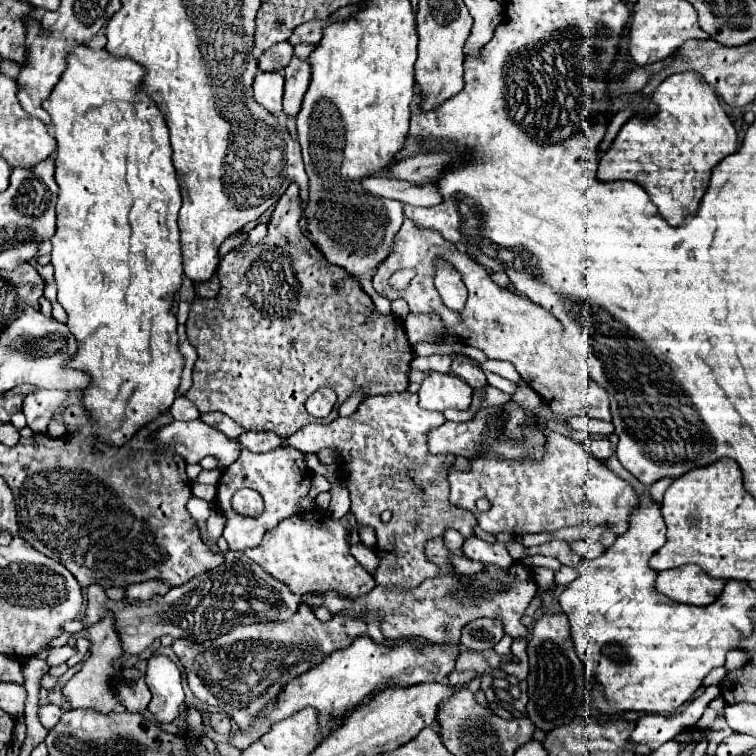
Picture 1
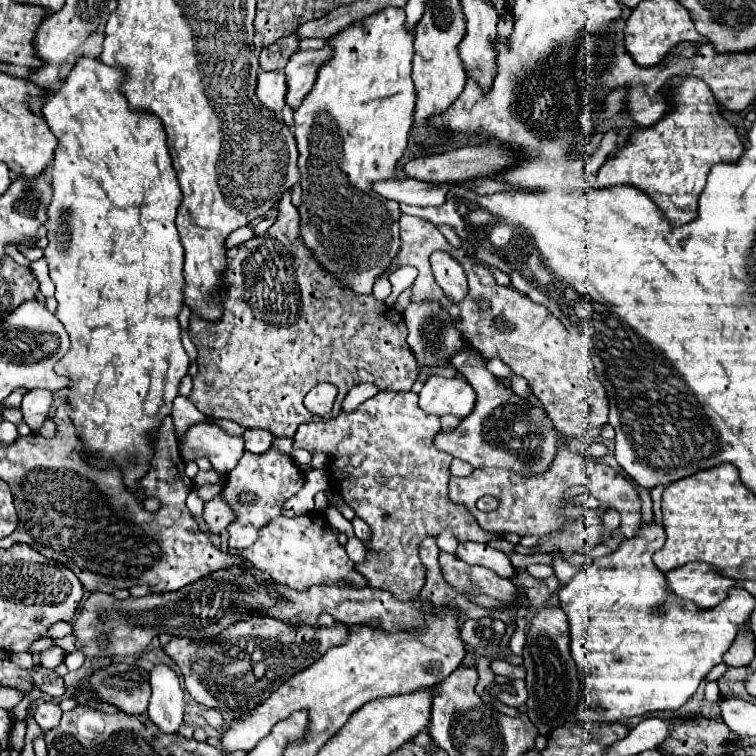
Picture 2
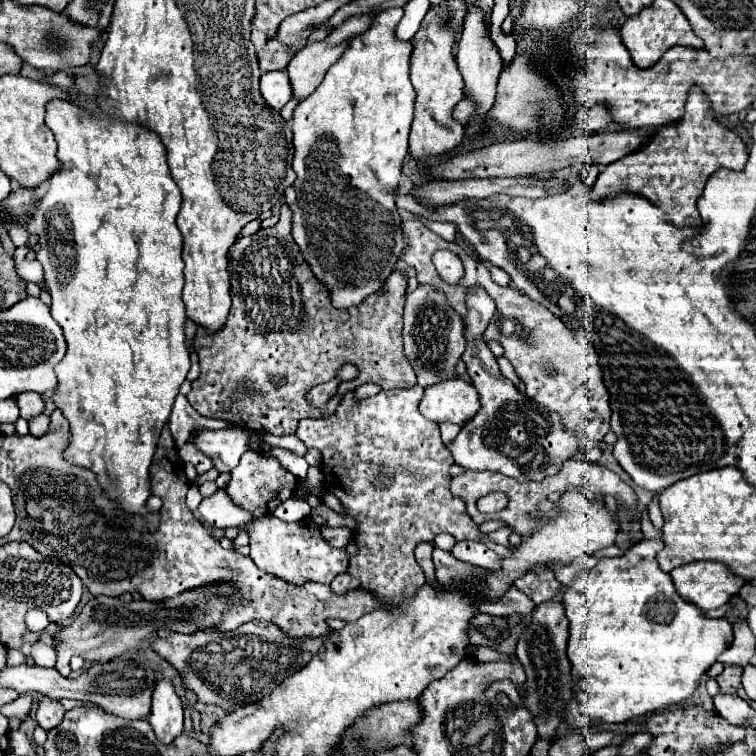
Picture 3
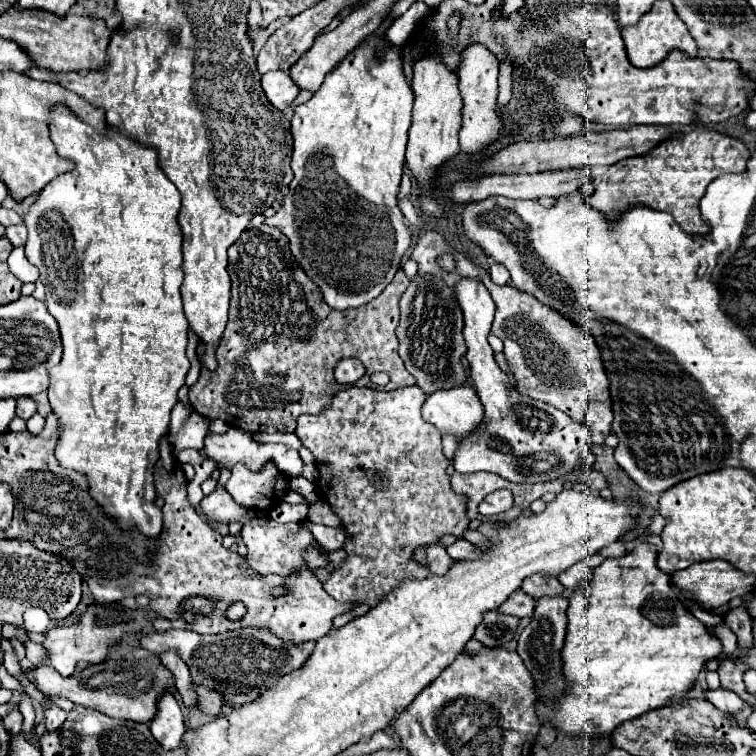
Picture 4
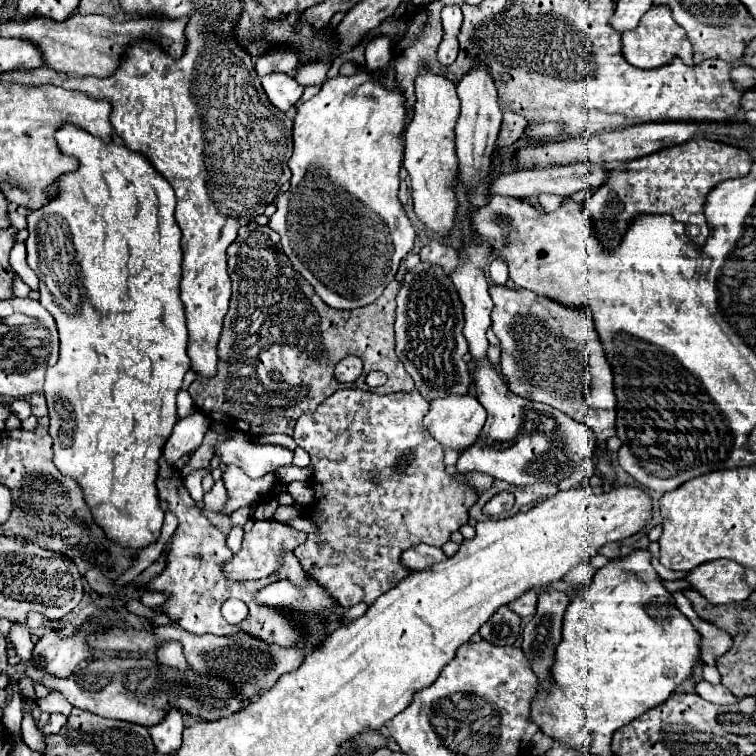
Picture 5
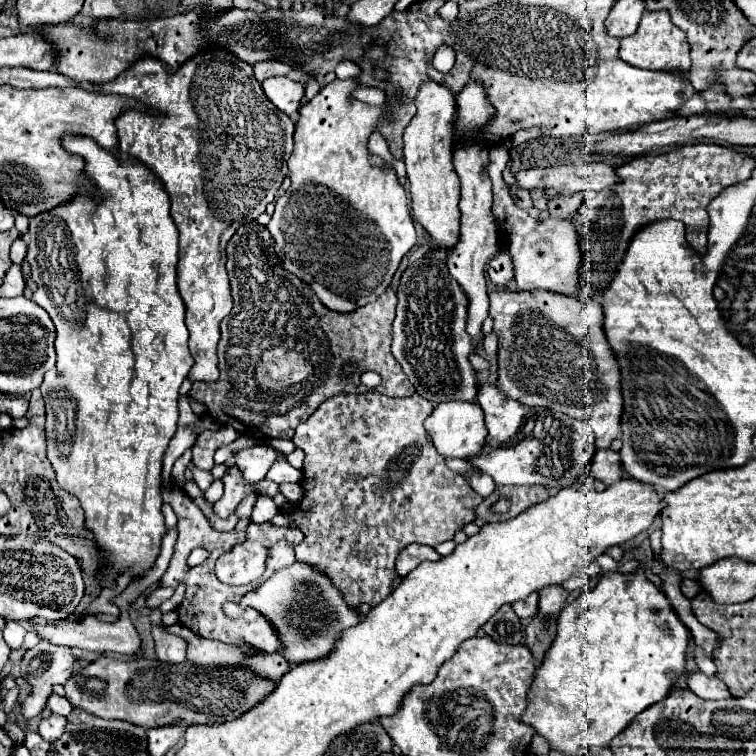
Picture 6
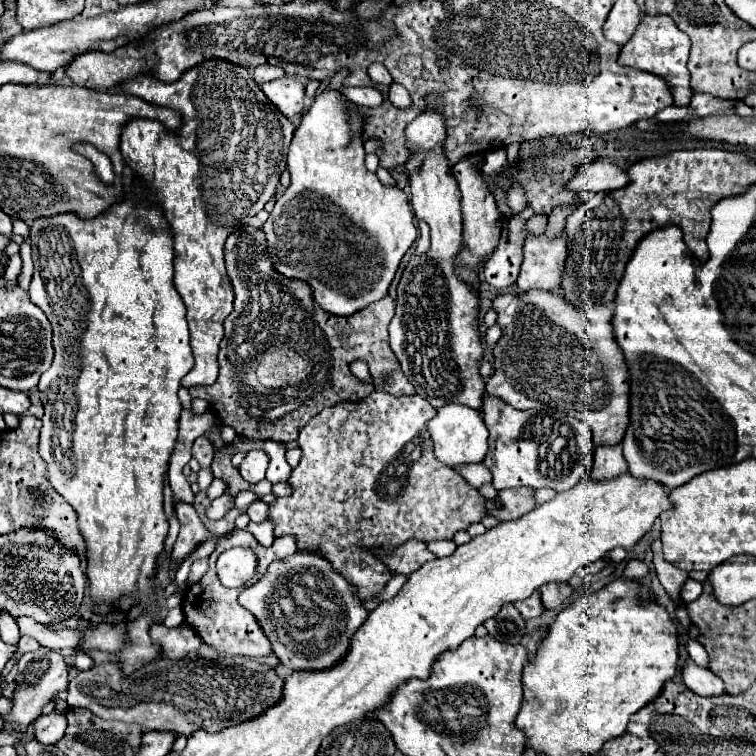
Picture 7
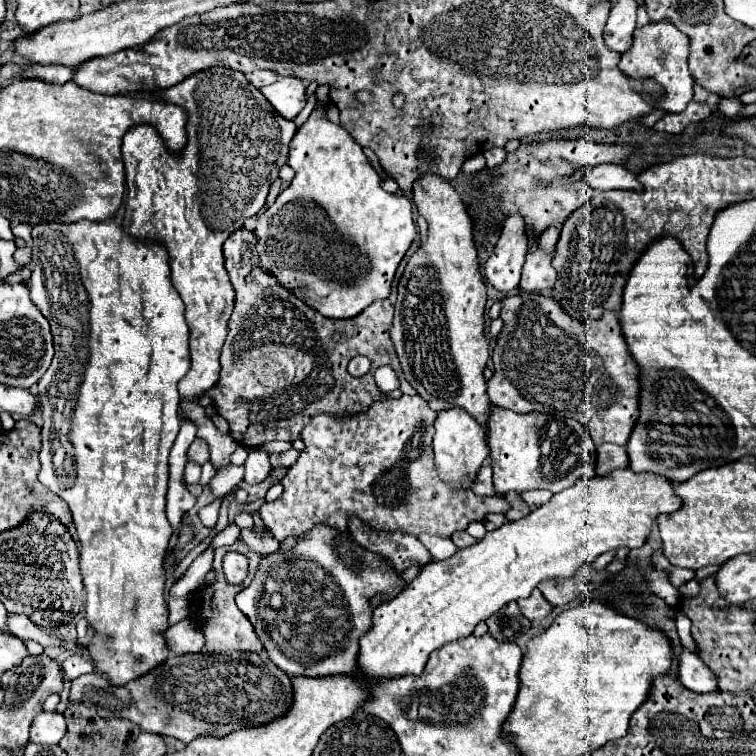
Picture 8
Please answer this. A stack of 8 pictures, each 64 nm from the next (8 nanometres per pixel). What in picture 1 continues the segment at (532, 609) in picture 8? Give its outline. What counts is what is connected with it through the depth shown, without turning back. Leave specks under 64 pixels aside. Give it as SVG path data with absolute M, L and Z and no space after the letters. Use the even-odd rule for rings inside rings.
M458 556L452 560L452 564L454 564L456 572L460 572L460 574L472 574L472 572L480 572L480 570L482 570L482 568L480 568L480 562L464 560L464 558L458 558Z

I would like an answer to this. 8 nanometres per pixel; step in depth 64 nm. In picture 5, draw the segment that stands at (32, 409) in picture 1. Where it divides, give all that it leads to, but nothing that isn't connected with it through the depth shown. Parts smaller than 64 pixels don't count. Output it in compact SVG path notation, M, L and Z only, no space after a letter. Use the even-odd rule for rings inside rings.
M24 398L10 402L10 408L12 408L12 412L14 412L20 420L26 420L26 418L32 414L32 406L30 406L30 402L24 400Z

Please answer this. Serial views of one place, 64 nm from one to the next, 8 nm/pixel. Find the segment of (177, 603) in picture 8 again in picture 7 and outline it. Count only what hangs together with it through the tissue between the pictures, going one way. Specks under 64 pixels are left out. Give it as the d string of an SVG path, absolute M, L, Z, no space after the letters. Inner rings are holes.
M178 606L178 608L174 608L174 610L168 610L166 620L164 620L164 626L168 626L168 628L176 628L176 626L180 626L180 624L184 624L182 608Z

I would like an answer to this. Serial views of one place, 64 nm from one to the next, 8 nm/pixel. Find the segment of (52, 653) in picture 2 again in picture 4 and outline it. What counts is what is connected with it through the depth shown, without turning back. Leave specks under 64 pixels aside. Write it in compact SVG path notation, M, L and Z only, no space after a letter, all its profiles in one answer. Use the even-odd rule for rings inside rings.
M28 640L24 646L26 646L26 658L28 658L32 664L42 664L42 662L46 662L48 654L44 652L44 646L42 646L42 644L36 644L36 642L30 642L30 640Z

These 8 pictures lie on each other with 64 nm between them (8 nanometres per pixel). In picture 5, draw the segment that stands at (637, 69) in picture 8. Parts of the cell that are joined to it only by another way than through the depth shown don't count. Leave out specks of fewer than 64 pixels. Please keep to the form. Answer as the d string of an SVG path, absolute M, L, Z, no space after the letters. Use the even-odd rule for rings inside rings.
M664 4L652 6L634 30L622 34L622 54L636 68L658 68L668 64L674 56L682 58L684 64L692 64L692 44L684 28L680 28L676 20L672 20L672 10Z

